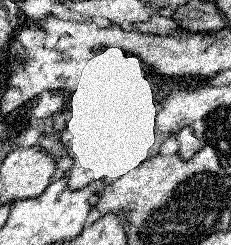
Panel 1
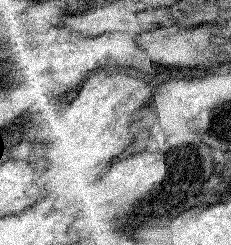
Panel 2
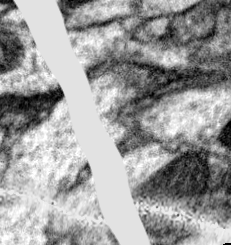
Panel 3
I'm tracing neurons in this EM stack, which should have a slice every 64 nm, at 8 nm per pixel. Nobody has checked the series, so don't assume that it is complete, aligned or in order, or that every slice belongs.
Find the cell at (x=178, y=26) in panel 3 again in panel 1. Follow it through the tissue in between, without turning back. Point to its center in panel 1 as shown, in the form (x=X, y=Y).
(x=197, y=16)

